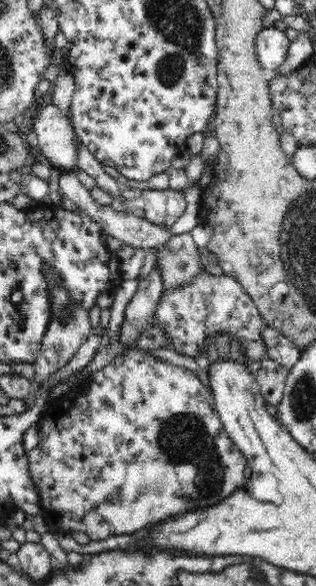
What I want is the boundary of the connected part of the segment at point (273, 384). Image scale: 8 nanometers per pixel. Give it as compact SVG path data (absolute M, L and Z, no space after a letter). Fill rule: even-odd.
M262 360L256 375L260 392L268 406L277 406L282 400L289 370L275 360Z

